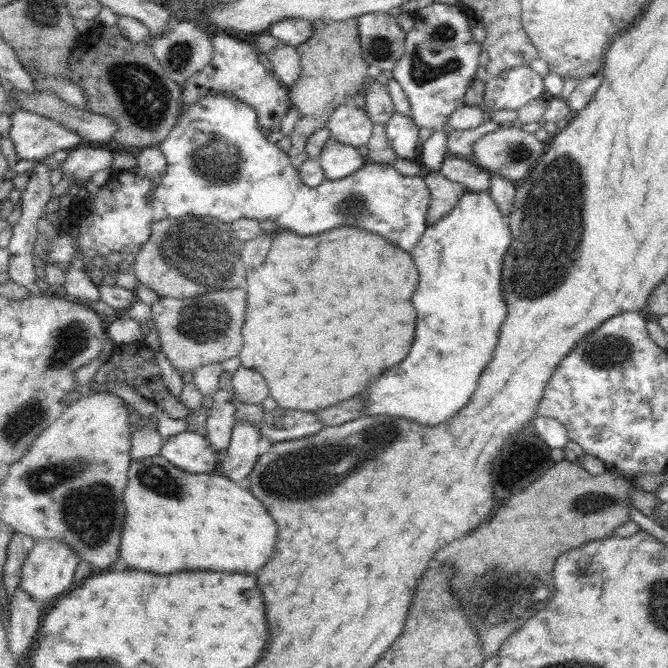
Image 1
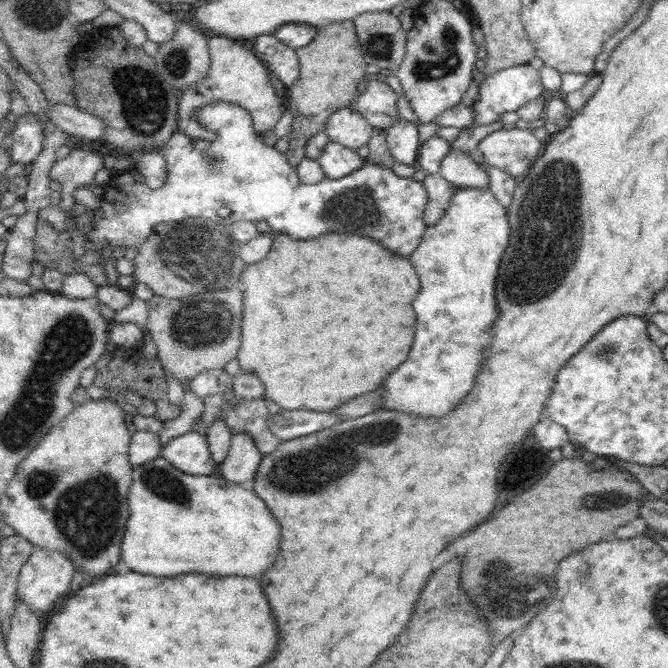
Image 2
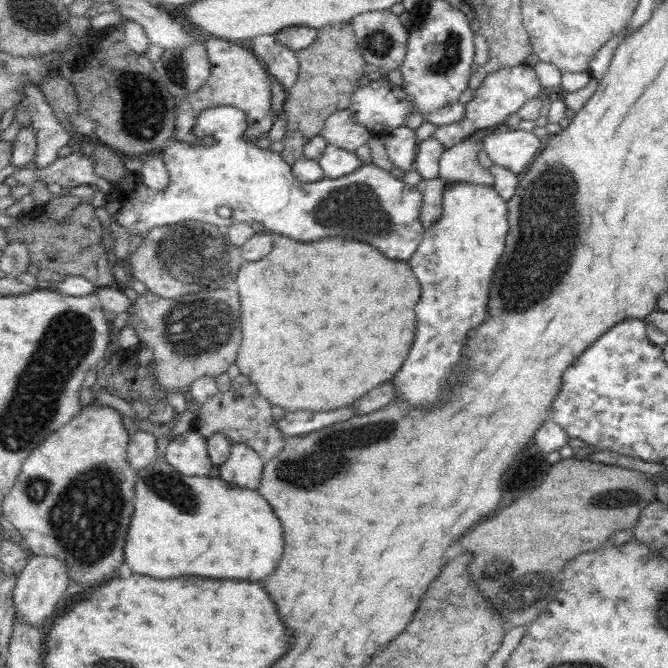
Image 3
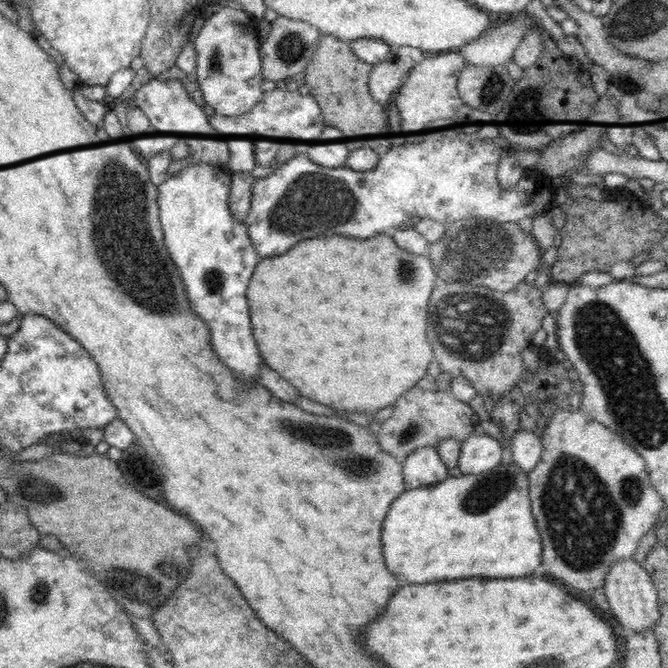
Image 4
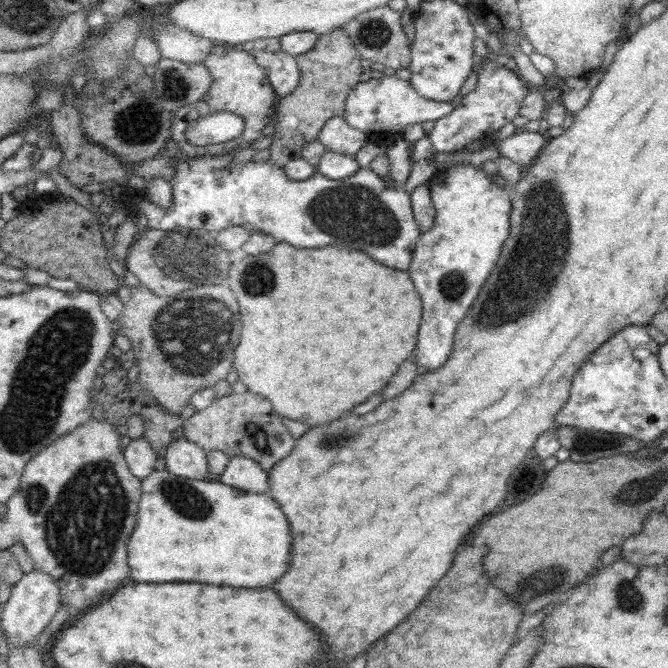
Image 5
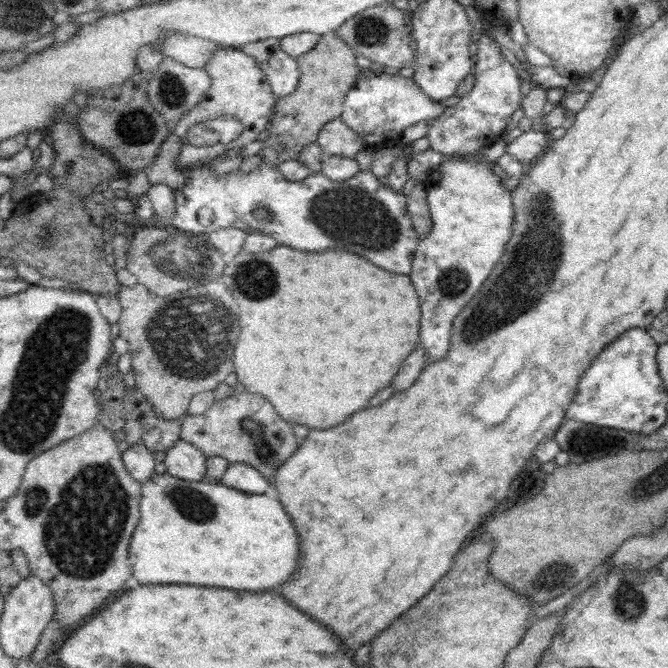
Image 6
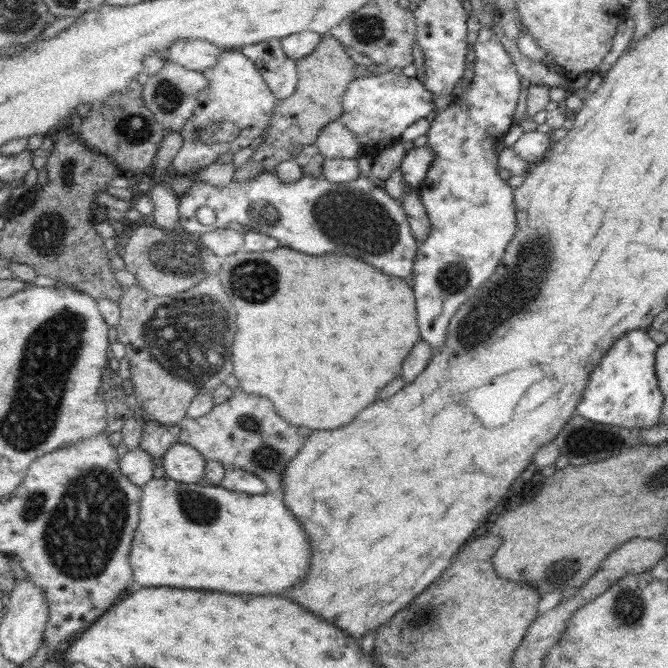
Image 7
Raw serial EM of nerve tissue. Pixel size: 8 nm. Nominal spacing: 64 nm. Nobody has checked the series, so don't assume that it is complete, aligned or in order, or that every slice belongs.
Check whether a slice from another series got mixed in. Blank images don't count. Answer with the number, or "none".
none

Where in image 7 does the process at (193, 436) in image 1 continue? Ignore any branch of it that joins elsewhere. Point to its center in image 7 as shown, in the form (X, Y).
(184, 463)

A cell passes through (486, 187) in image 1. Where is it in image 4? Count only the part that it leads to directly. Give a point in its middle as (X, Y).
(203, 148)

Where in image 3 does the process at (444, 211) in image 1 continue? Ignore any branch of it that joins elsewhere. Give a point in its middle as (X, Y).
(435, 191)

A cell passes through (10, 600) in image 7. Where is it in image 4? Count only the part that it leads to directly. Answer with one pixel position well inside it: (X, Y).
(628, 590)

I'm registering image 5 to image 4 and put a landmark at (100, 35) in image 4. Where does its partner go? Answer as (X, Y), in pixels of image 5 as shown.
(568, 26)

